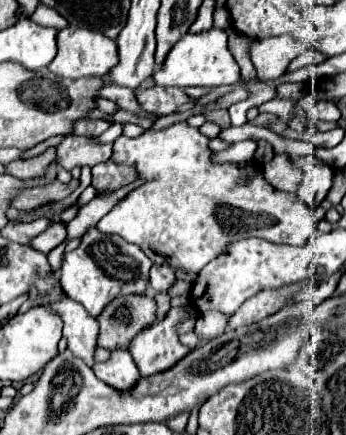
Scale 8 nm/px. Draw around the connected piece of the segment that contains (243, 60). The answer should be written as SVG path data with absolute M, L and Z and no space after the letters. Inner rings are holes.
M228 28L226 34L228 34L228 50L234 56L234 60L238 62L238 66L242 70L242 78L244 80L256 78L256 70L254 70L254 64L250 60L250 42L252 40L238 34L234 28Z

